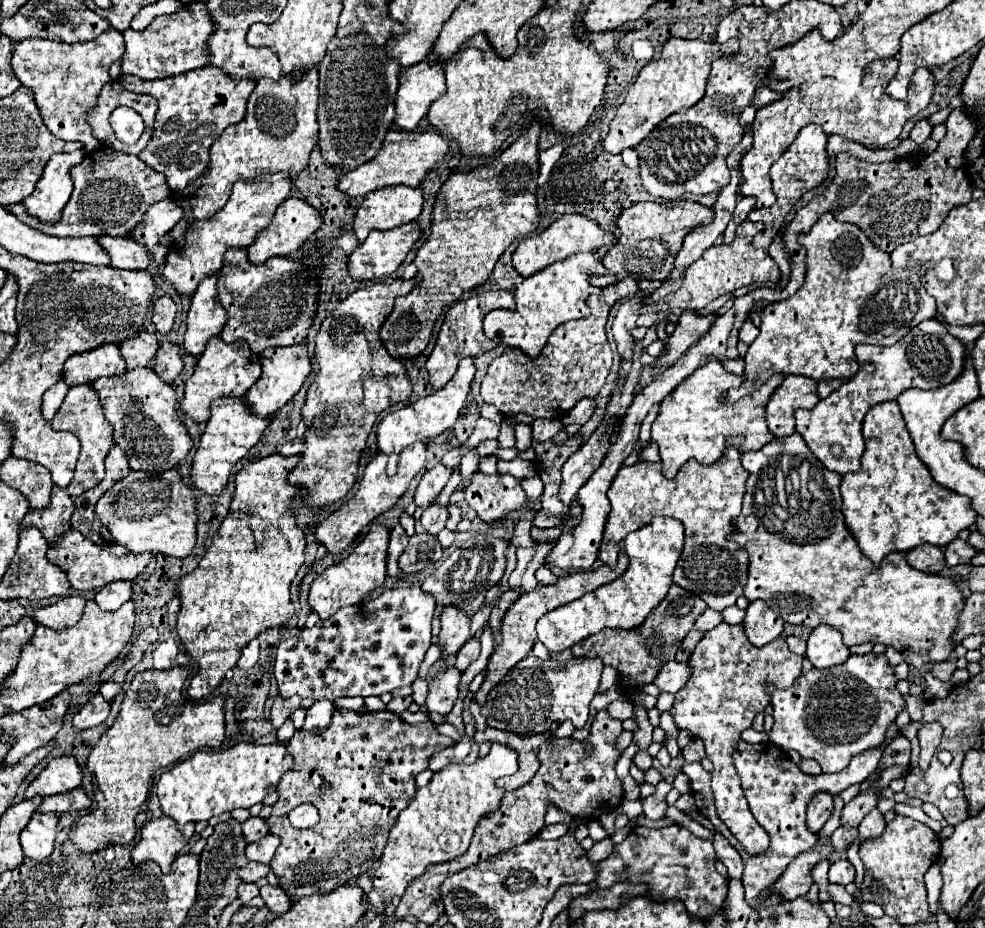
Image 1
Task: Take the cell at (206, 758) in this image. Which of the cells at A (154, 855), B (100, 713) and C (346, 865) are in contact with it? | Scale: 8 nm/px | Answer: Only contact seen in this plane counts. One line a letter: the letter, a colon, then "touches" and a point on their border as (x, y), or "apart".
A: touches (173, 820)
B: apart
C: touches (288, 770)

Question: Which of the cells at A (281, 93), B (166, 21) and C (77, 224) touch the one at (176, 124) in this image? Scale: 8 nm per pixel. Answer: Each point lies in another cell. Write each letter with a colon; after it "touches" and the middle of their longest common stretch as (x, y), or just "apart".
A: touches (217, 138)
B: touches (166, 76)
C: touches (156, 170)

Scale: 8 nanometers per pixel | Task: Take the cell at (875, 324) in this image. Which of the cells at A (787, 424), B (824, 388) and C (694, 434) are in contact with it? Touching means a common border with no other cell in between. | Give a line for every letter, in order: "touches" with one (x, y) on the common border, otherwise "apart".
A: touches (803, 376)
B: touches (832, 378)
C: touches (757, 388)

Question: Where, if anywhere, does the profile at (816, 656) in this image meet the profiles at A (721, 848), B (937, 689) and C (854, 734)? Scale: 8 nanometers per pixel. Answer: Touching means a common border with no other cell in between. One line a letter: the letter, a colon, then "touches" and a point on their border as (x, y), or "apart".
A: apart
B: apart
C: touches (832, 666)

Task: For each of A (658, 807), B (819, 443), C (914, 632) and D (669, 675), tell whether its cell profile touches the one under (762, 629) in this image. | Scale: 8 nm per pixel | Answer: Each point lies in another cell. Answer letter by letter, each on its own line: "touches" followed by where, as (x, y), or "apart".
A: apart
B: apart
C: touches (779, 613)
D: apart

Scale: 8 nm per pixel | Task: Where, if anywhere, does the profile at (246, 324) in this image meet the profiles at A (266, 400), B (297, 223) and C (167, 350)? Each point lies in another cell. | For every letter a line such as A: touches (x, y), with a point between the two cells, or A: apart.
A: touches (280, 345)
B: touches (266, 260)
C: apart

